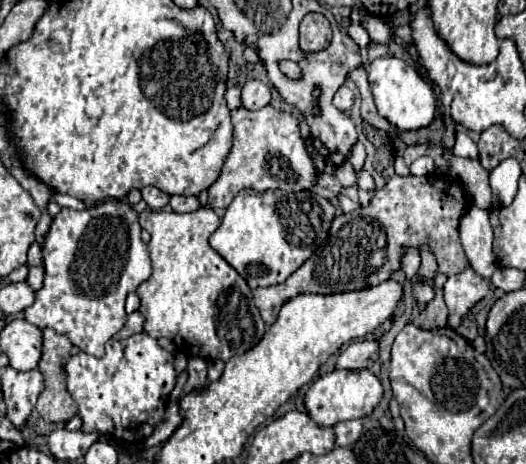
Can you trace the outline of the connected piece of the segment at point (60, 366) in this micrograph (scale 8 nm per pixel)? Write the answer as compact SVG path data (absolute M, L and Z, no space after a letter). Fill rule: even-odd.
M44 328L44 348L38 364L44 376L44 390L38 396L36 410L46 422L68 422L78 414L78 406L66 390L64 364L70 358L70 350L72 342L66 336L52 328Z

